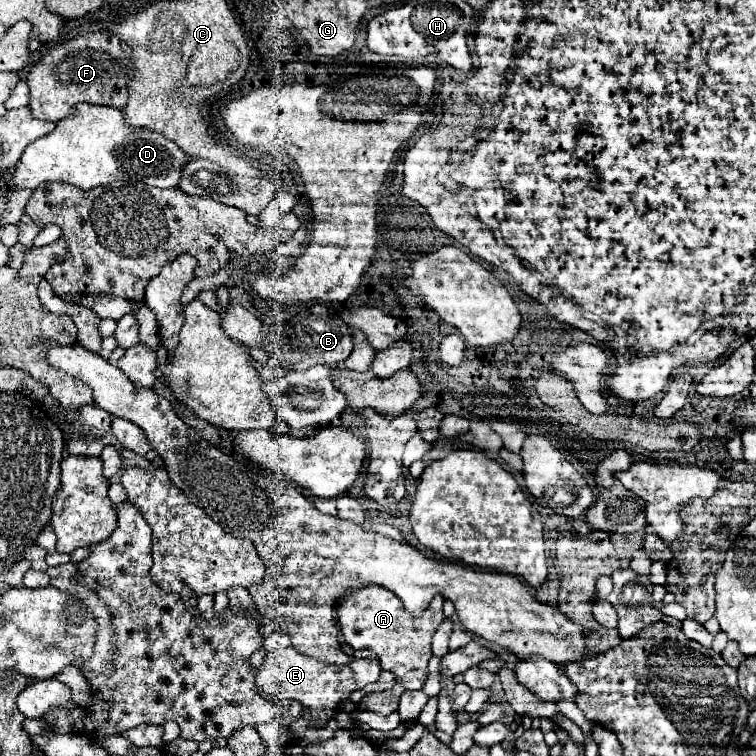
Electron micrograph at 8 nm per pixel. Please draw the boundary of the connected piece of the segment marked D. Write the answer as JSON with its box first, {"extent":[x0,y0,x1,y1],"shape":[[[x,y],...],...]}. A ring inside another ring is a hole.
{"extent":[13,105,189,191],"shape":[[[79,105],[73,117],[61,119],[45,137],[35,139],[21,155],[13,173],[13,183],[19,189],[35,191],[41,183],[63,181],[77,185],[79,189],[93,189],[109,185],[111,181],[143,181],[145,185],[159,189],[173,189],[179,185],[183,167],[189,163],[189,155],[181,147],[159,133],[131,127],[125,123],[125,115],[115,107]]]}

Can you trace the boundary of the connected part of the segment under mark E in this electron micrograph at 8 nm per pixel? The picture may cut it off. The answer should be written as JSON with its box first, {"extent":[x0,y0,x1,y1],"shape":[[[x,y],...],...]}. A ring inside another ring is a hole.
{"extent":[257,645,381,721],"shape":[[[293,645],[285,649],[275,649],[265,655],[263,665],[257,673],[257,685],[277,701],[299,701],[311,713],[311,719],[327,721],[337,715],[337,703],[349,699],[349,693],[375,683],[381,675],[381,665],[377,659],[353,659],[347,665],[325,663],[321,659],[299,653]],[[261,677],[261,683],[259,683]]]}

